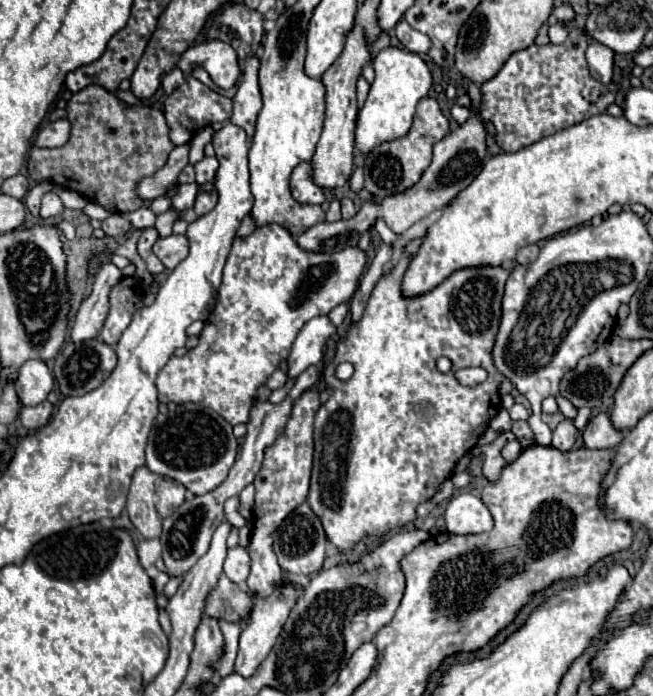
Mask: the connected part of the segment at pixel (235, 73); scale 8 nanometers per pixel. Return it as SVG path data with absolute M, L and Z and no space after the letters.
M204 40L188 48L178 60L178 68L190 74L196 66L202 66L218 88L232 88L240 76L240 66L236 52L230 44L222 40Z

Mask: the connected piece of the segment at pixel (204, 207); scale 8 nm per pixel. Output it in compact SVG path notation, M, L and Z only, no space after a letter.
M212 190L212 192L198 192L196 196L196 204L194 204L194 212L196 216L202 216L206 212L210 212L218 202L218 194Z

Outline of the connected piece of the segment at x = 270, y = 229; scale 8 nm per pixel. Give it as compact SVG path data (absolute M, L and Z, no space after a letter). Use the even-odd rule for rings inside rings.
M258 226L246 238L234 238L232 252L228 256L222 286L218 290L216 306L208 316L200 334L198 346L188 350L182 358L172 356L164 370L158 374L156 388L160 402L204 402L218 414L222 414L232 426L246 424L248 412L256 400L256 392L266 384L268 376L278 370L280 362L288 358L300 328L314 316L328 314L340 302L348 302L358 288L360 274L366 266L366 252L358 246L350 246L336 254L304 252L284 226Z

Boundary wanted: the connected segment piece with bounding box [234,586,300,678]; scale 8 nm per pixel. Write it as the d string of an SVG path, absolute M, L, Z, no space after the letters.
M282 586L280 590L274 590L272 596L268 598L262 598L262 600L256 600L256 606L252 610L252 624L248 624L242 634L240 634L240 646L238 646L238 656L236 656L236 662L234 662L234 672L244 676L244 678L250 678L258 666L262 664L262 660L268 656L268 652L272 650L274 642L278 640L280 636L280 630L294 606L294 600L300 596L298 590L294 588L286 588Z

